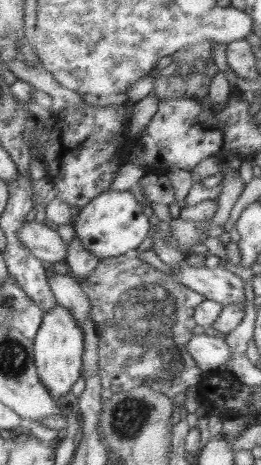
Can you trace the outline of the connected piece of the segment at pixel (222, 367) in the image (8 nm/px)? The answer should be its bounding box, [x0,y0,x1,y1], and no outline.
[187,333,233,374]

